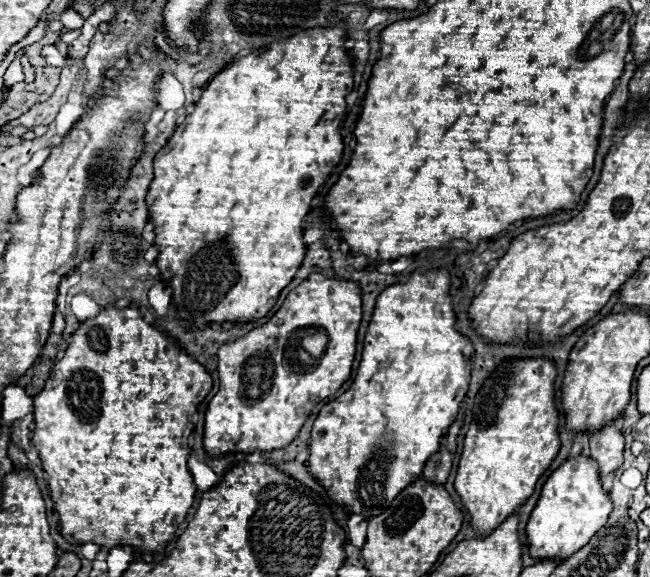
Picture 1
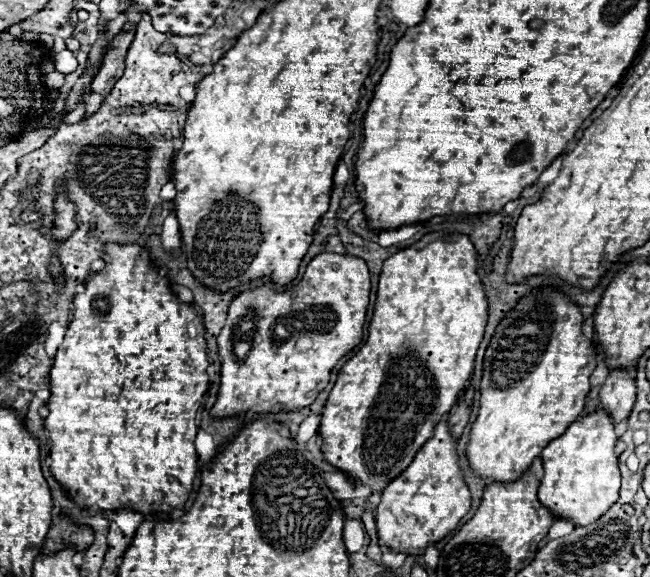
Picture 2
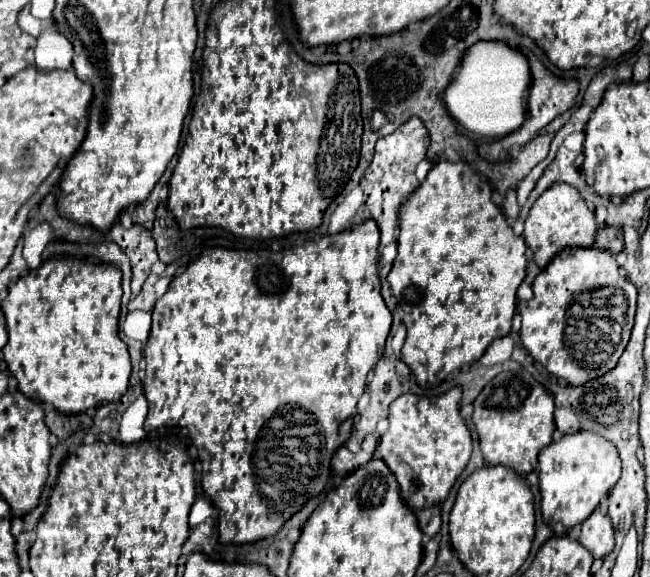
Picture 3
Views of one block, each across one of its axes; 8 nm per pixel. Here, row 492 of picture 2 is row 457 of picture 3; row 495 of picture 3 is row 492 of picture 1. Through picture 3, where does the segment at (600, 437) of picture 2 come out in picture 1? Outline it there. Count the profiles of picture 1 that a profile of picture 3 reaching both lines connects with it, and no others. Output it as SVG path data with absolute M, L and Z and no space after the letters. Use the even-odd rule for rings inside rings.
M576 456L562 462L542 486L536 508L530 514L526 534L532 558L566 560L570 554L588 544L588 540L610 518L612 500L600 484L600 468L590 456Z

